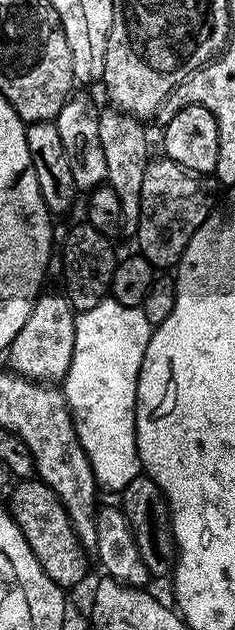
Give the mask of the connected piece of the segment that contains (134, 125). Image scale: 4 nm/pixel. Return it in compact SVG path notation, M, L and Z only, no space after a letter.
M104 109L98 121L98 138L102 141L102 153L106 156L107 186L118 193L118 201L122 204L122 231L128 237L135 236L138 225L138 213L142 205L142 177L146 177L146 165L150 161L148 155L148 135L144 132L145 124L124 111Z

